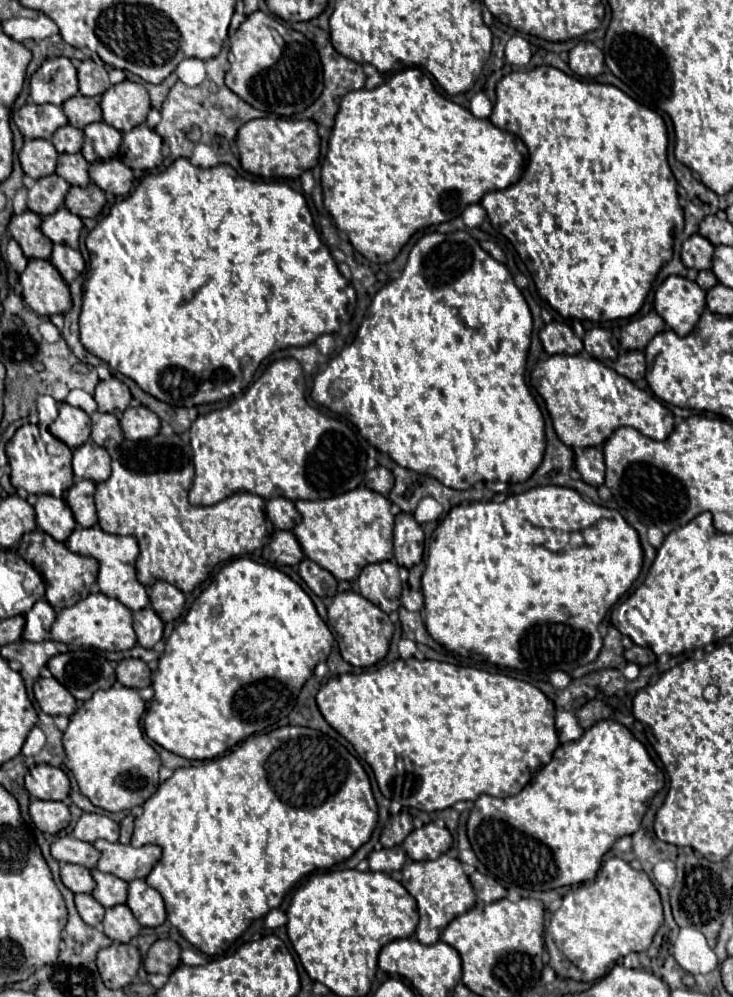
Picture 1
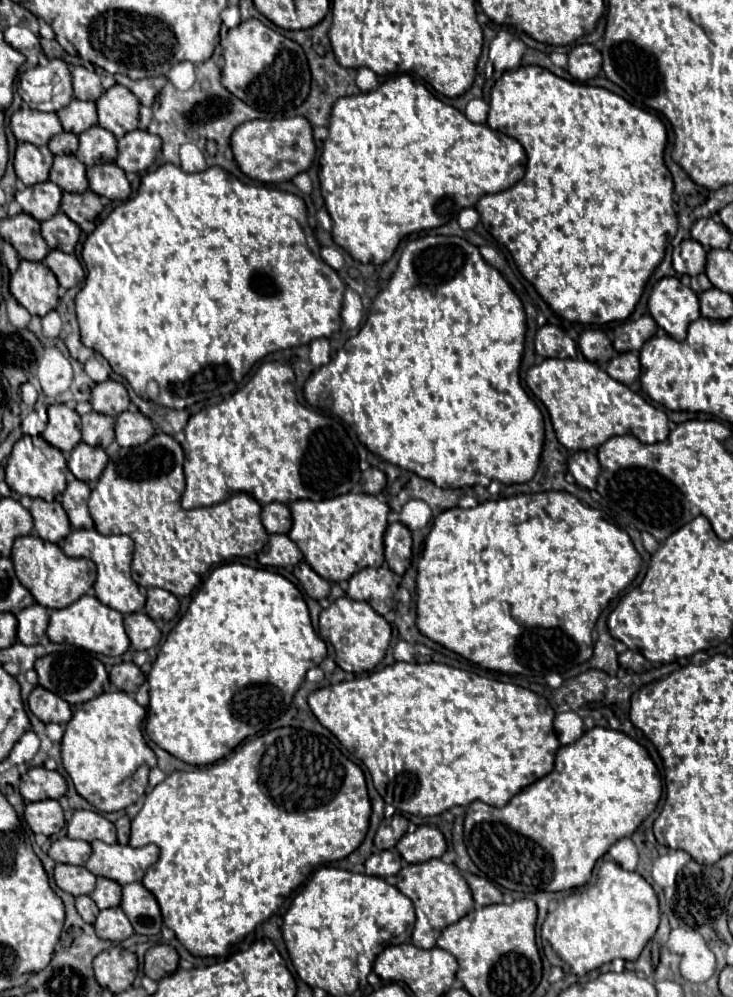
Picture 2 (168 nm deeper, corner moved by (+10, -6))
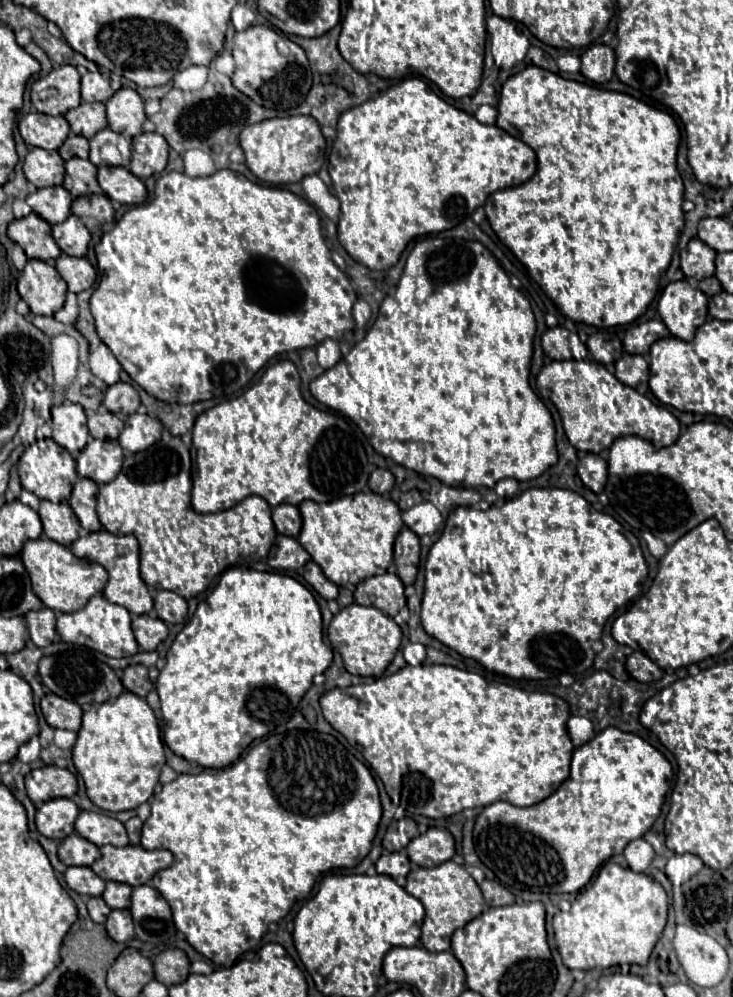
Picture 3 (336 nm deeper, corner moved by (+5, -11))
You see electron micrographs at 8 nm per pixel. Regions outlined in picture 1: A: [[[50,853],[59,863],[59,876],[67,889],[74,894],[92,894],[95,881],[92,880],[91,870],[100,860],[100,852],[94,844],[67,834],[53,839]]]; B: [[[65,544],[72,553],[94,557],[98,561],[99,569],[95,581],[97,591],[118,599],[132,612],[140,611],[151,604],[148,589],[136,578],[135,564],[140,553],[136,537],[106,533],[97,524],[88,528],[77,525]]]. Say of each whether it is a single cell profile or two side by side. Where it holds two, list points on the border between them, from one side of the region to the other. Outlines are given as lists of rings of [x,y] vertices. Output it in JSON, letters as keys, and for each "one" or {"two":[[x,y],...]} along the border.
{"A":{"two":[[59,864],[71,862],[91,869]]},"B":"one"}

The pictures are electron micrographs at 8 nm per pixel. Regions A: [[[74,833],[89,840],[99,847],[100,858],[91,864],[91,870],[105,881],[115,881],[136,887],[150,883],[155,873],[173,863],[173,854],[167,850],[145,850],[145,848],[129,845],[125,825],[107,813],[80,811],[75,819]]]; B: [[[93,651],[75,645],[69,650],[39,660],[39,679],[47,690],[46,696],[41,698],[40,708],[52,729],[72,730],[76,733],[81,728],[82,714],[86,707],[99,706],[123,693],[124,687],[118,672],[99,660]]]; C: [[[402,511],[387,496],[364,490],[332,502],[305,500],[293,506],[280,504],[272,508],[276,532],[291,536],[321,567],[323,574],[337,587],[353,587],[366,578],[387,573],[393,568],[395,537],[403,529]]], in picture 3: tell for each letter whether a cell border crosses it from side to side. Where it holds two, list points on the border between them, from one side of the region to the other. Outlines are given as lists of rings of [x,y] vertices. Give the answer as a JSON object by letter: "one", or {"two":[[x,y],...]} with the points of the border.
{"A":{"two":[[128,845],[104,844],[99,847]]},"B":{"two":[[47,692],[49,691],[74,701],[83,709]]},"C":{"two":[[298,506],[301,526],[296,539]]}}

